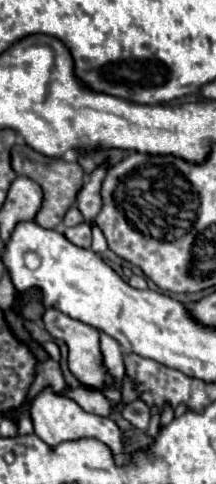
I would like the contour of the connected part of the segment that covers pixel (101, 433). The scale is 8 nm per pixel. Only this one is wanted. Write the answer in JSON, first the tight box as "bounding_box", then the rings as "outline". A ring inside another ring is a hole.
{"bounding_box":[31,388,125,464],"outline":[[[43,388],[33,400],[31,400],[31,420],[33,420],[33,430],[35,434],[55,446],[59,442],[65,440],[77,440],[77,438],[97,438],[103,444],[107,444],[113,450],[113,456],[117,460],[117,464],[123,464],[125,460],[125,450],[123,450],[123,442],[121,442],[121,430],[119,426],[111,420],[111,418],[103,418],[103,416],[95,416],[85,412],[75,400],[61,396],[57,392],[53,392],[51,388]]]}

